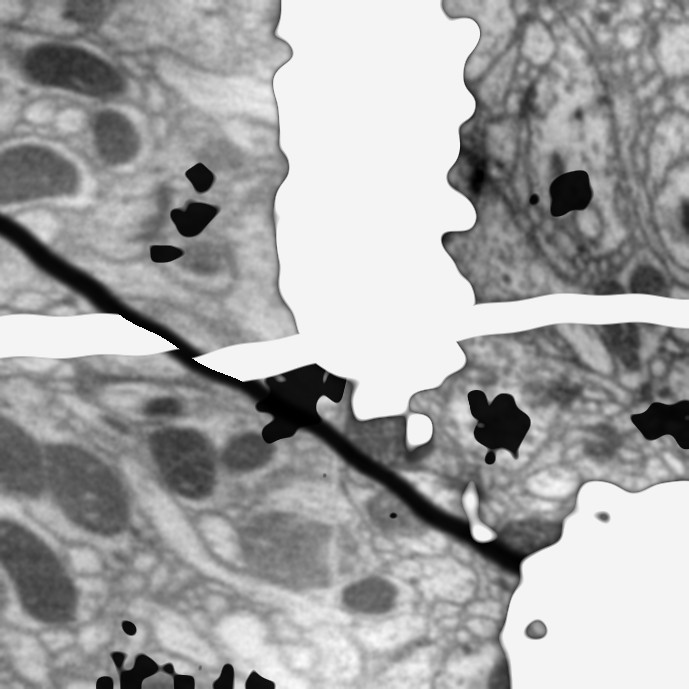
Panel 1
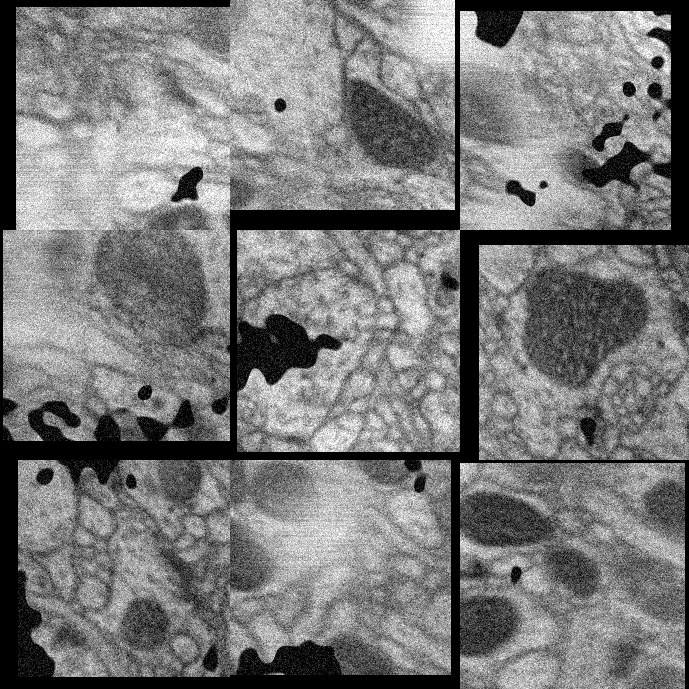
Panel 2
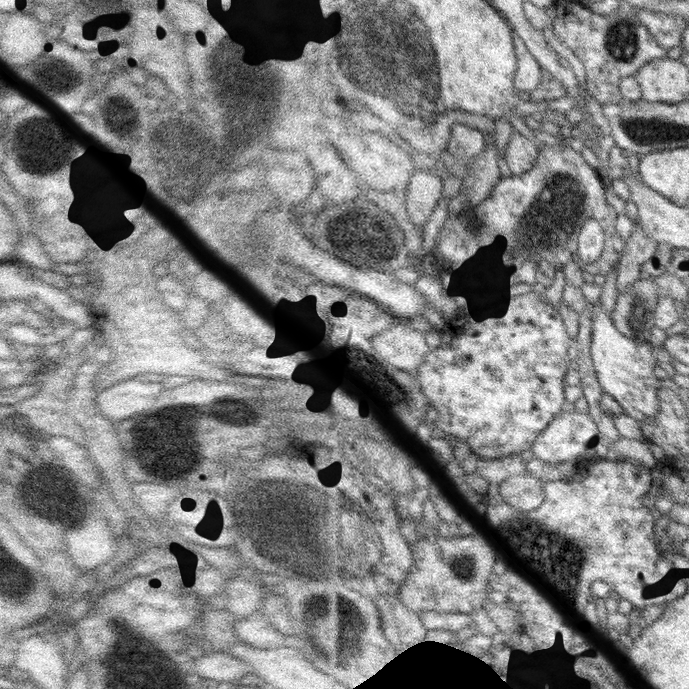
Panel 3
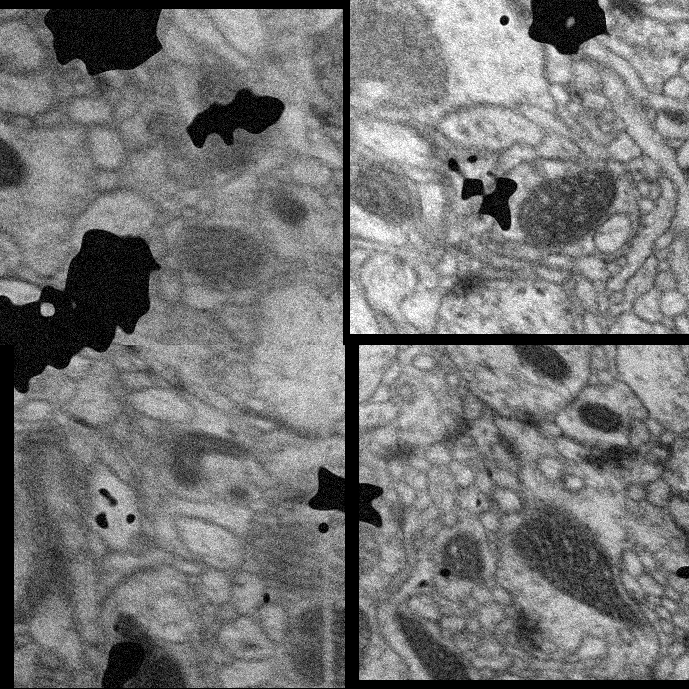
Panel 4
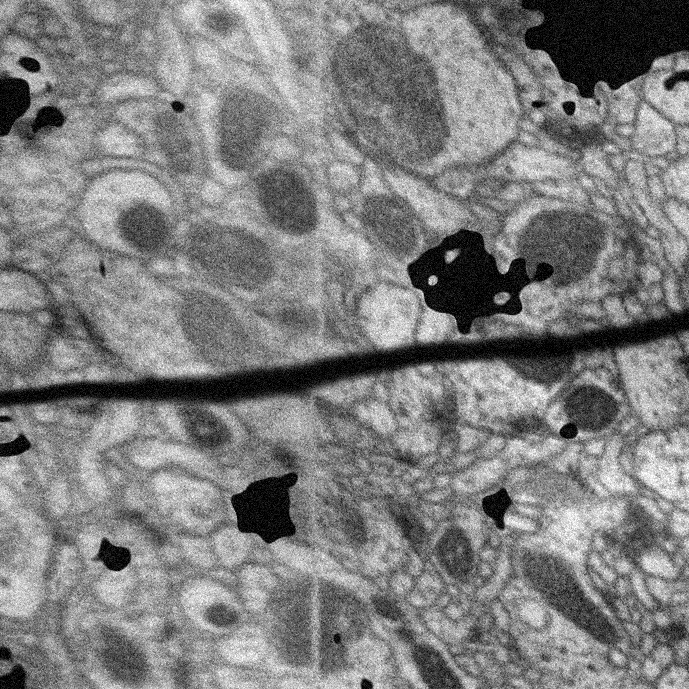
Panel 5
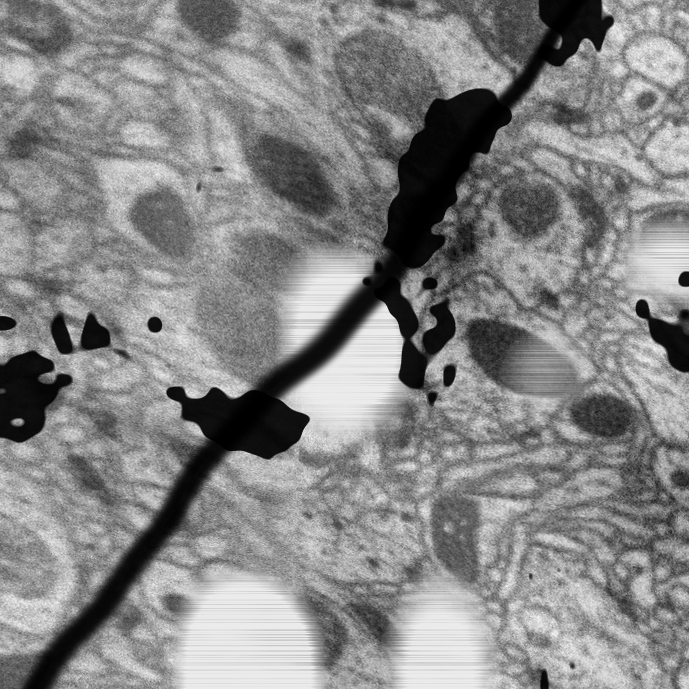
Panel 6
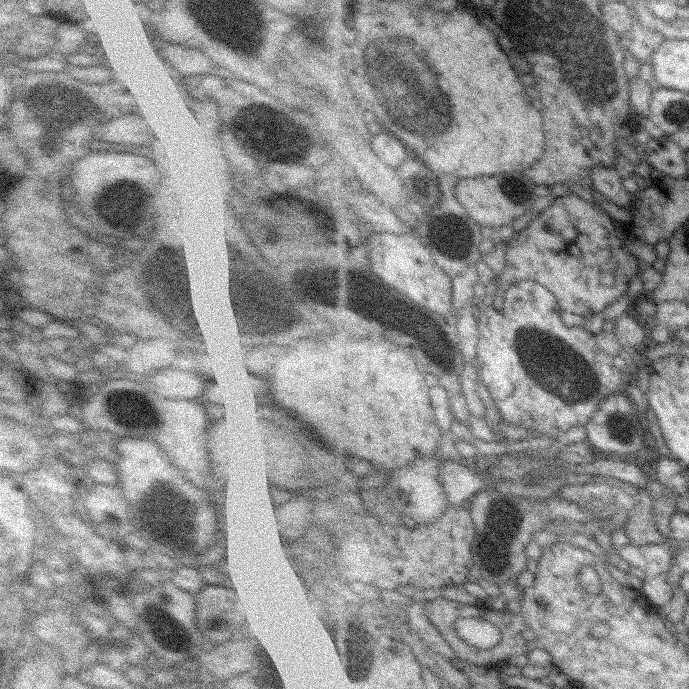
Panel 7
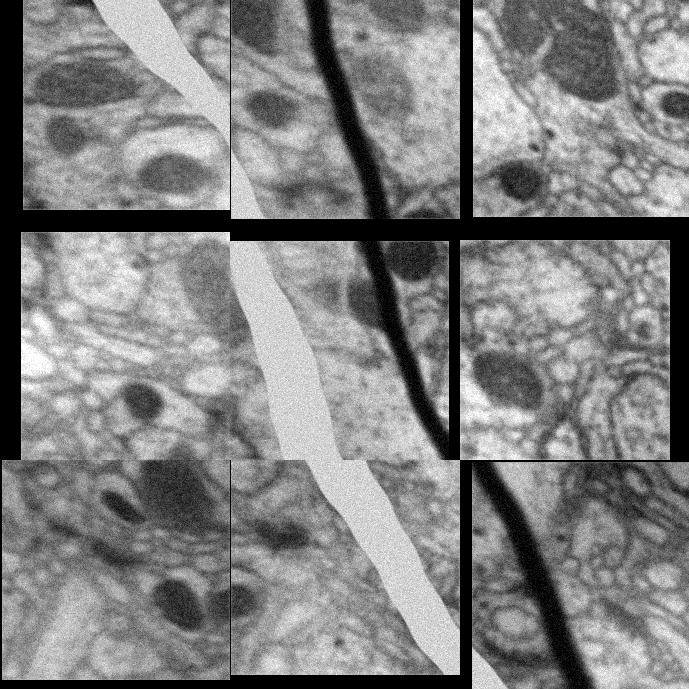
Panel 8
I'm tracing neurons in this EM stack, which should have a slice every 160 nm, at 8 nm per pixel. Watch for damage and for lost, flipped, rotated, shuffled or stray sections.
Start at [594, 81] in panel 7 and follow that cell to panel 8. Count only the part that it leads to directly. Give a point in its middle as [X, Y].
[562, 48]

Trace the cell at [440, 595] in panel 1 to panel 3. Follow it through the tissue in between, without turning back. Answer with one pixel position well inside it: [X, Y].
[455, 574]

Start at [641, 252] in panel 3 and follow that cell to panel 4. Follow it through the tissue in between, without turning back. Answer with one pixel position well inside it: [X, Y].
[644, 279]

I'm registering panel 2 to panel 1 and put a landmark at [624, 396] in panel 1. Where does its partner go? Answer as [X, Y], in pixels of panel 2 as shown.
[417, 330]

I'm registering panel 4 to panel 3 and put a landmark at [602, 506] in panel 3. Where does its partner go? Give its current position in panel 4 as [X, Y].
[628, 487]

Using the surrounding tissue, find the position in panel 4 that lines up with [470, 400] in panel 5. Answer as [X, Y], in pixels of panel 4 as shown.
[482, 393]

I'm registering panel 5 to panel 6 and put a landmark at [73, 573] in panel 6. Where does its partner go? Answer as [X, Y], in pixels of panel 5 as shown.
[47, 545]

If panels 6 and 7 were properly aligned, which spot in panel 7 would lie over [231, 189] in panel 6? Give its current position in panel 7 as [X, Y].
[232, 173]

